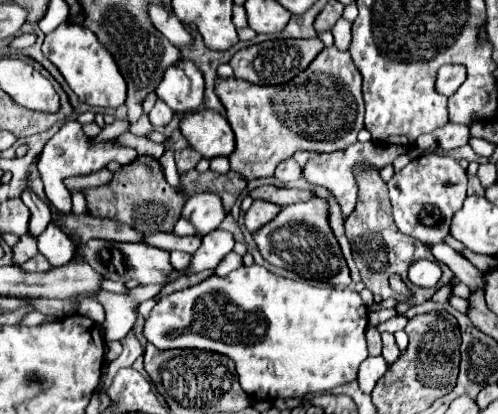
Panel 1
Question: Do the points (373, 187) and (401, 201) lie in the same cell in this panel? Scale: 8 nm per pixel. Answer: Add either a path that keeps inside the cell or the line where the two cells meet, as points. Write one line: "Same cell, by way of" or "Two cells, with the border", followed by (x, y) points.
Two cells, with the border (387, 183), (390, 202), (392, 203), (393, 219), (398, 230), (405, 235), (412, 236), (413, 239), (418, 239), (425, 245), (429, 245)

